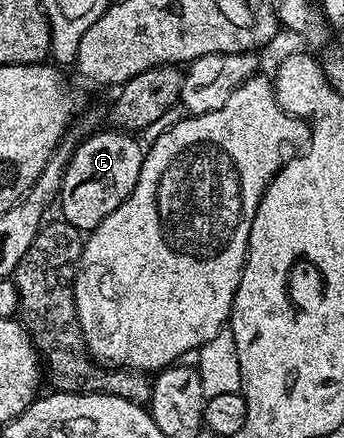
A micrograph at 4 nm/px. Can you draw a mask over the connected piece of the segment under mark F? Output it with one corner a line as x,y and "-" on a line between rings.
117,128
98,129
79,143
77,151
65,165
65,175
61,181
59,195
60,217
70,222
82,232
94,230
123,200
131,196
143,168
145,150
142,143
136,142
134,135

